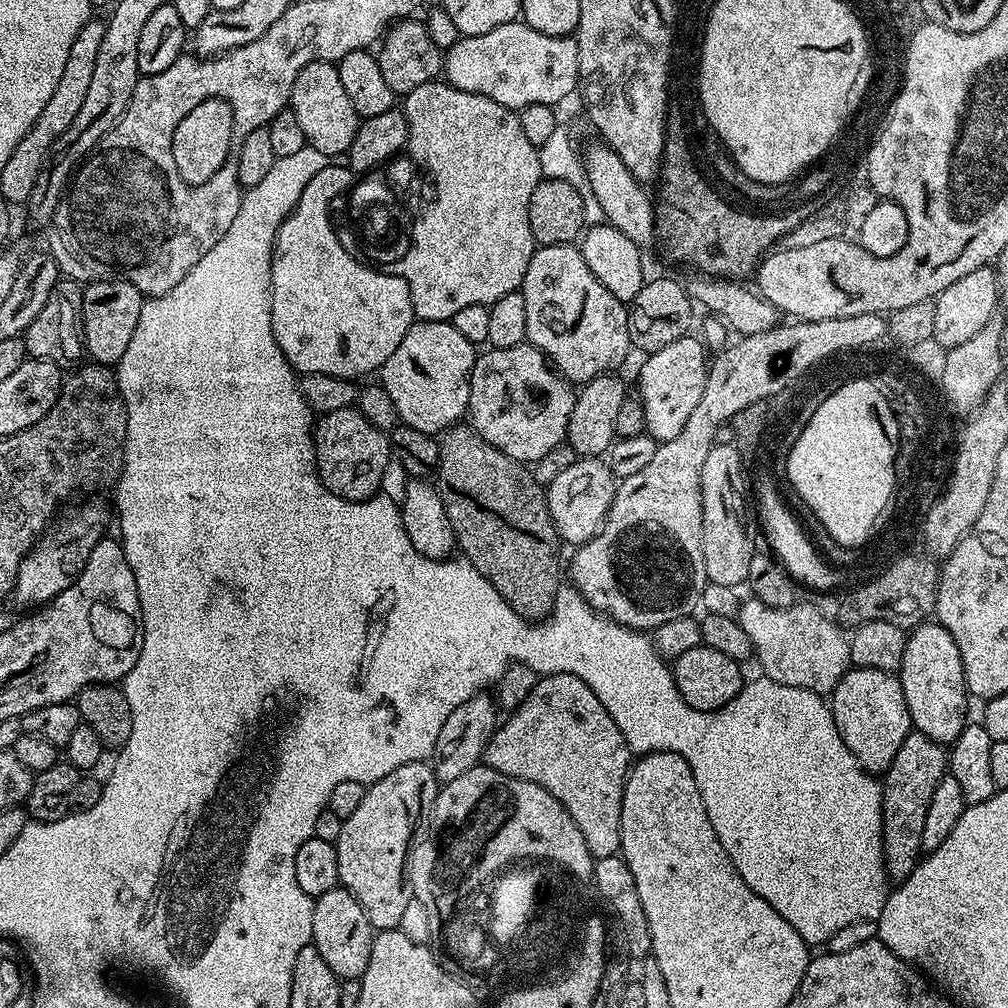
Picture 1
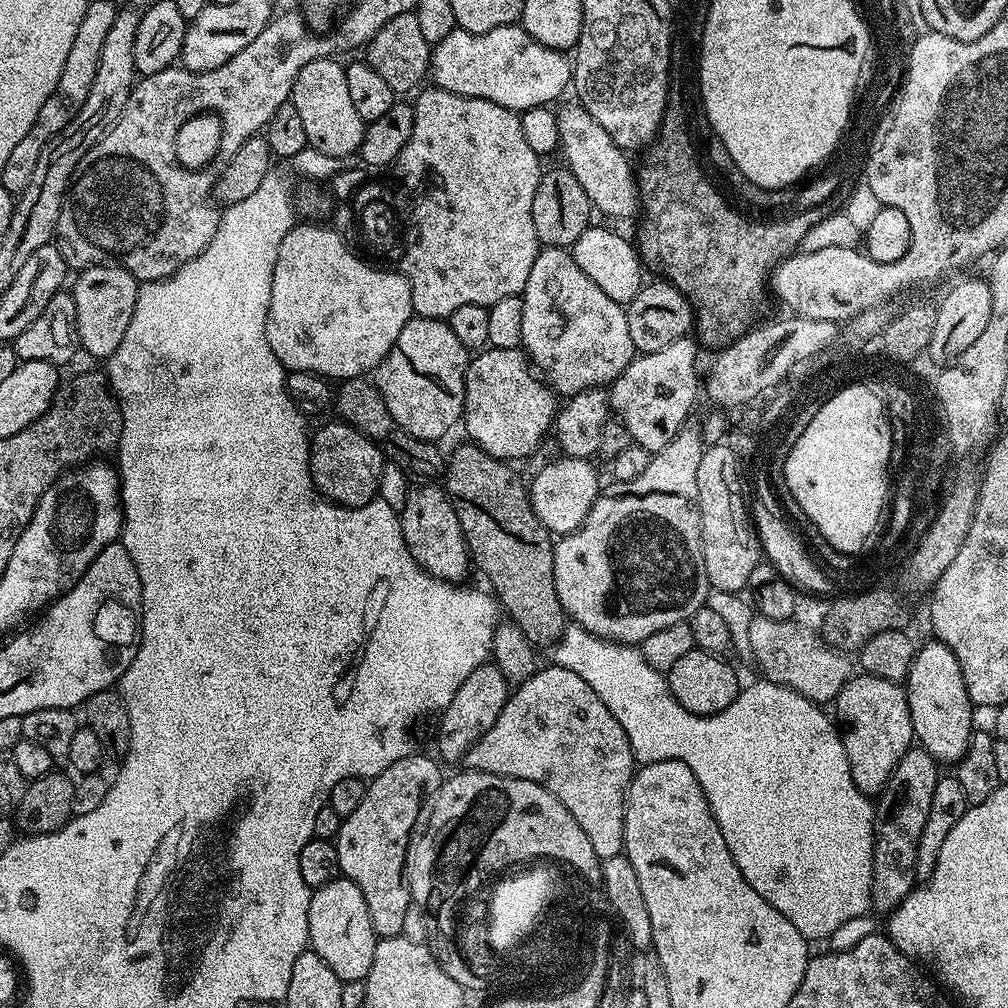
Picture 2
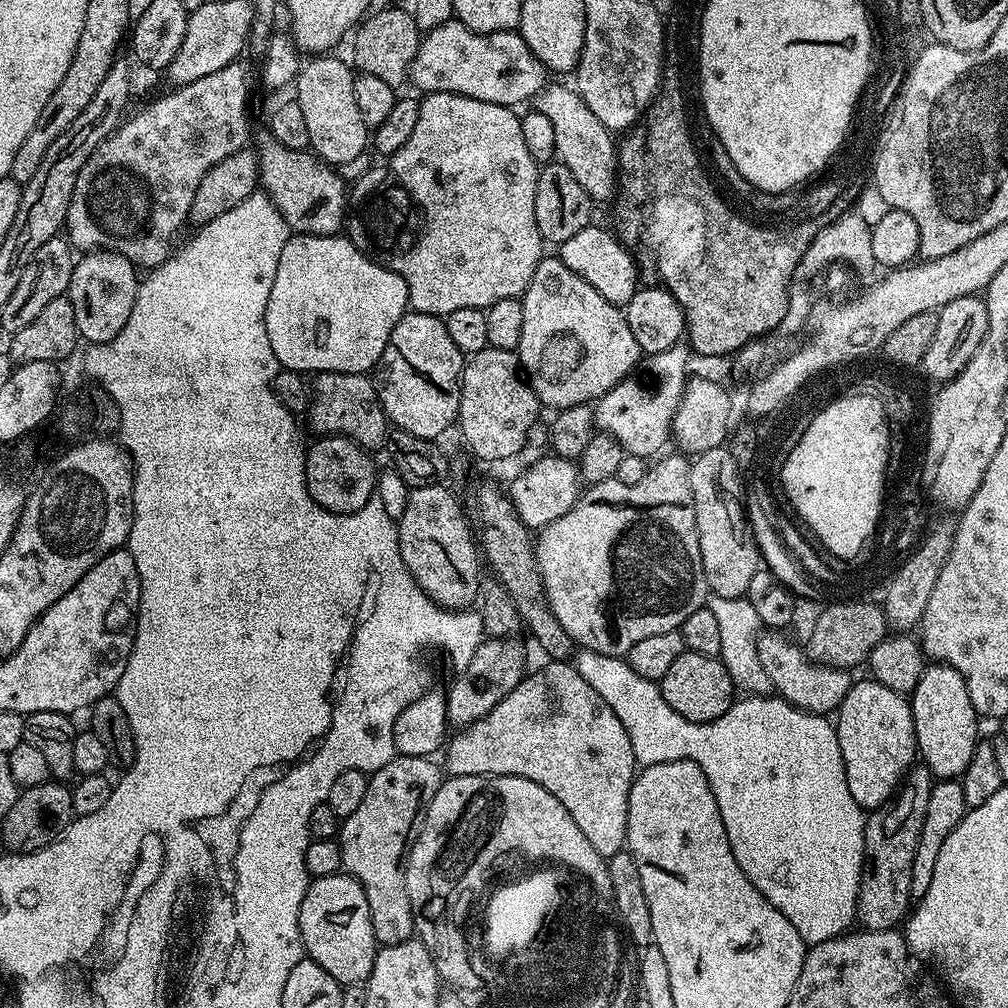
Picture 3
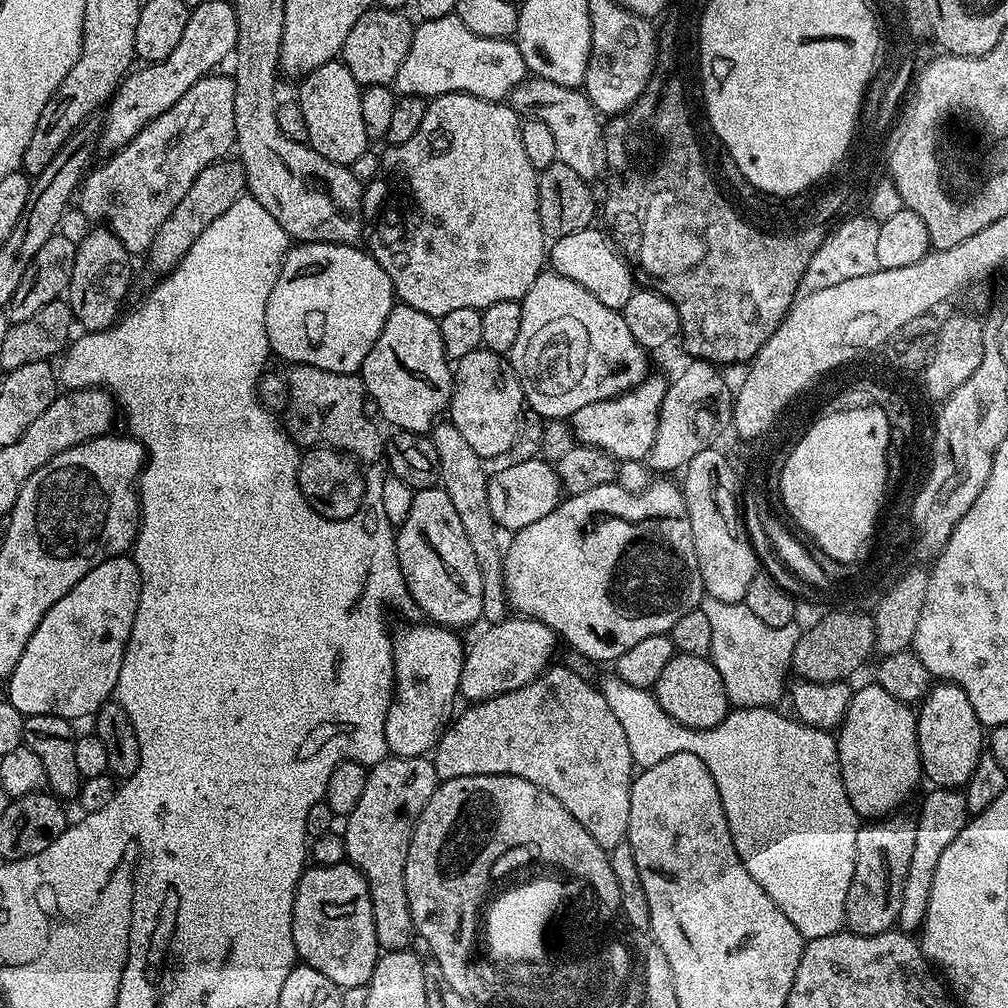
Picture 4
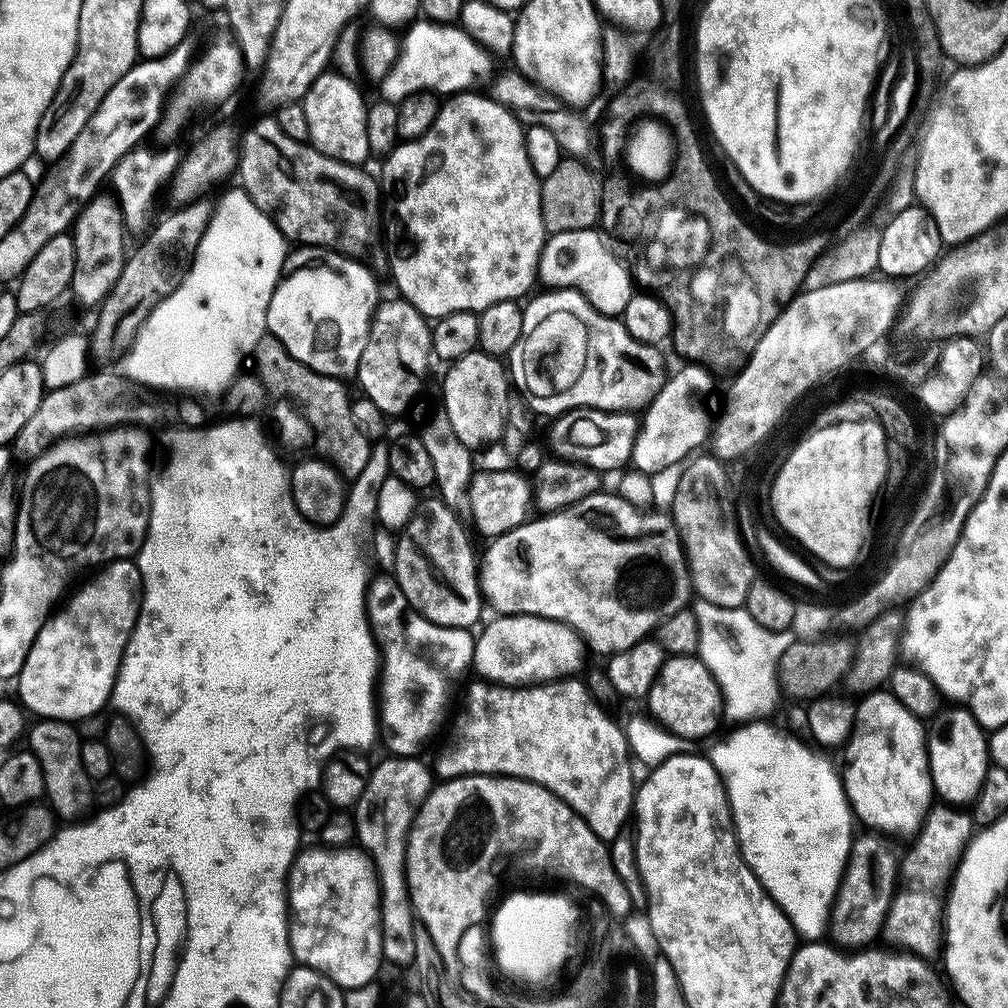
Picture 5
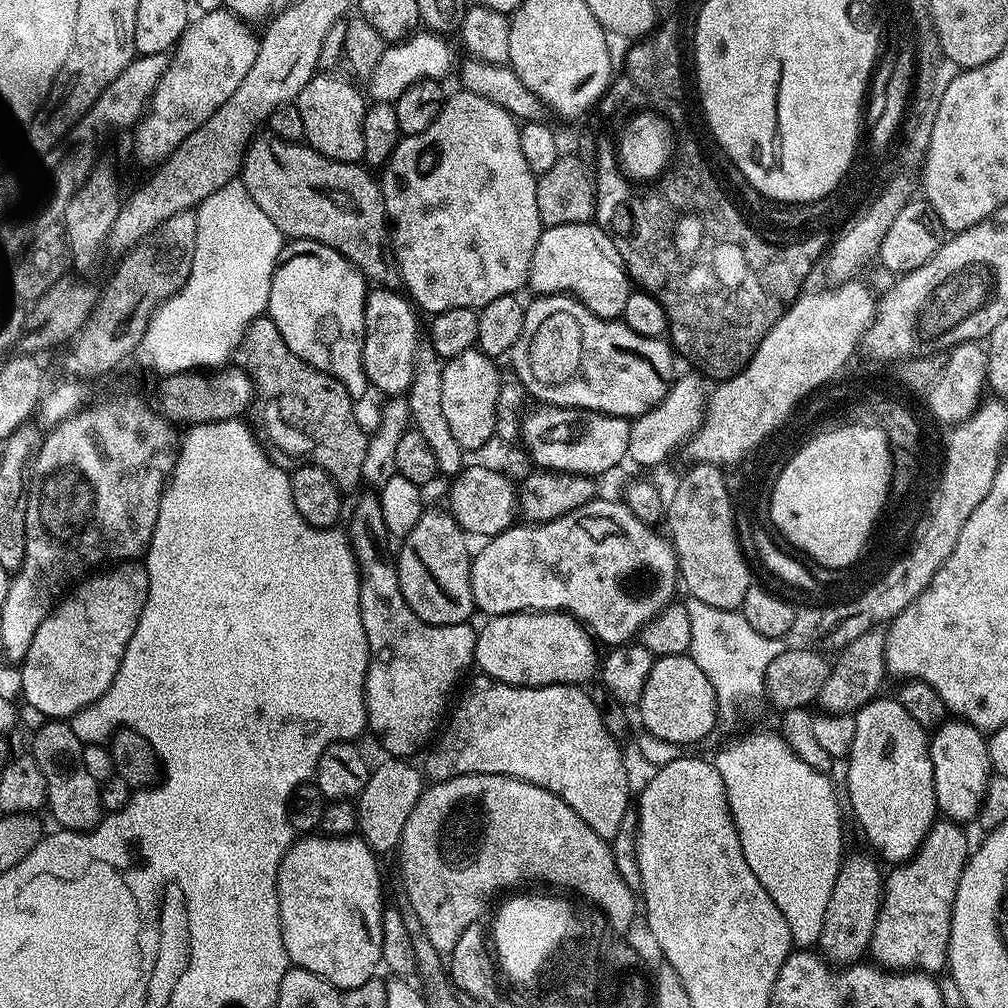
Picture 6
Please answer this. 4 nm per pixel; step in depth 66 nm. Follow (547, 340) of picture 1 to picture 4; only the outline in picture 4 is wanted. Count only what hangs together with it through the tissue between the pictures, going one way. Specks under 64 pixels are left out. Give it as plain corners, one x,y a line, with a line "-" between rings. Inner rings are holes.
545,270
541,272
538,278
534,278
534,286
530,286
530,290
520,301
520,305
522,306
522,326
518,329
518,338
515,340
510,353
510,363
520,380
527,407
536,411
542,417
548,420
570,418
575,412
582,410
582,406
590,406
590,402
602,402
620,396
624,392
630,392
634,386
641,384
645,376
649,375
649,353
634,338
634,334
630,334
630,326
626,326
623,315
615,308
602,306
602,302
598,302
598,298
594,298
594,294
590,294
590,290
578,286
578,282
570,282
570,278
562,278
562,274

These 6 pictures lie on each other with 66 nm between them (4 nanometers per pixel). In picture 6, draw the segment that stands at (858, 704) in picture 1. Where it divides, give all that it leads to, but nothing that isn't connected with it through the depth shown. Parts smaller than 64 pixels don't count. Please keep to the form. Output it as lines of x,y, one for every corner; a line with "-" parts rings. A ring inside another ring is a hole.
895,698
884,699
872,700
855,713
854,742
846,757
848,800
852,803
852,812
865,838
876,847
875,855
881,861
889,860
889,865
899,866
912,859
912,855
920,849
921,842
938,819
938,809
934,794
934,770
928,753
929,733
918,726
910,714
906,714

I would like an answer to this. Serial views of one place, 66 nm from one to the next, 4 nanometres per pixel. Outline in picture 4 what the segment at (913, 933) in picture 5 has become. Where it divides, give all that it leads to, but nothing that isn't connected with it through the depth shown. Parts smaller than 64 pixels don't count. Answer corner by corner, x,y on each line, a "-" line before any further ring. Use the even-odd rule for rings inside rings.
933,787
931,791
925,794
924,801
920,804
920,817
915,817
914,820
914,854
910,854
910,870
906,874
898,921
899,927
904,930
916,930
923,925
926,906
930,902
930,886
934,886
934,870
938,870
938,858
942,858
942,850
946,850
946,846
950,846
950,842
958,838
970,819
963,791
937,787

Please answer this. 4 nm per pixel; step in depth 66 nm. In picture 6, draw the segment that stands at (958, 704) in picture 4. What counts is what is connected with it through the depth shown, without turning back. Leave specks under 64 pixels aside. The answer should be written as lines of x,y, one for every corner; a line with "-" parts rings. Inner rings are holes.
949,718
931,733
928,753
934,770
934,794
937,809
947,819
957,822
975,821
990,779
988,742
985,733
959,718

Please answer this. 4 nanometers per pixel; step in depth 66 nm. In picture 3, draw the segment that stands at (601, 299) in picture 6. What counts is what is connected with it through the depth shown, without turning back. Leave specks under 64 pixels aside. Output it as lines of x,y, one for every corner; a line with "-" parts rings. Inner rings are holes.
589,226
578,230
574,238
566,238
566,242
559,244
560,261
570,266
570,270
574,270
578,278
590,282
590,286
594,286
594,290
598,290
598,294
602,294
606,302
617,306
627,306
630,298
634,298
634,294
638,291
638,283
636,284
638,265
632,253
609,229
608,233
606,229
596,227

